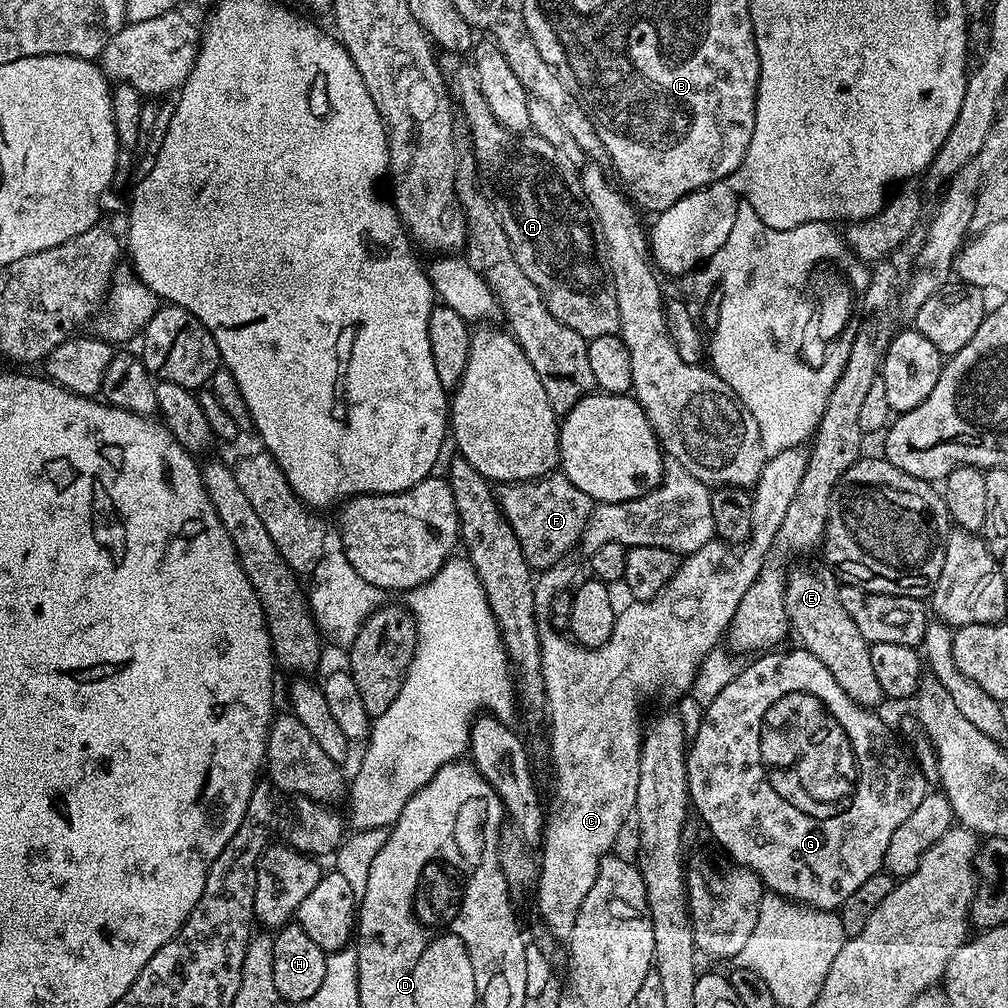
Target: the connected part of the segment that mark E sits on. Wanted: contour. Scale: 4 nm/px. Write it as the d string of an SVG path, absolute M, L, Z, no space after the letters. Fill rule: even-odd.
M793 567L789 571L788 585L784 587L789 625L800 635L799 643L804 651L814 654L814 658L834 674L834 680L846 690L850 699L863 708L875 709L875 704L885 703L886 697L870 662L870 645L842 607L841 585L836 573L820 568Z

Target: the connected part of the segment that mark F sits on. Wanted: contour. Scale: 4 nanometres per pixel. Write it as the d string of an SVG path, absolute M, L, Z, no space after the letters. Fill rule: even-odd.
M560 470L537 480L519 480L513 484L500 484L498 499L505 518L510 522L510 530L514 530L518 538L518 546L522 546L524 561L533 570L543 570L551 564L561 563L565 559L564 552L570 551L572 544L573 548L579 545L580 538L584 535L584 527L594 507L594 501L582 490L578 490L578 486L574 486L574 482L570 482L570 478L566 478Z

